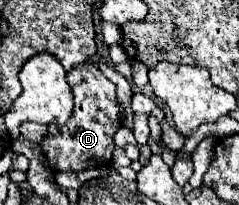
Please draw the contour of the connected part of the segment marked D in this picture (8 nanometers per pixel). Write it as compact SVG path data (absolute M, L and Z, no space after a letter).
M83 62L67 72L67 84L75 96L75 108L71 118L63 124L49 124L49 134L41 142L41 150L47 156L47 162L53 170L87 170L105 166L111 162L113 154L113 136L121 126L119 106L115 84L103 76L97 64Z

